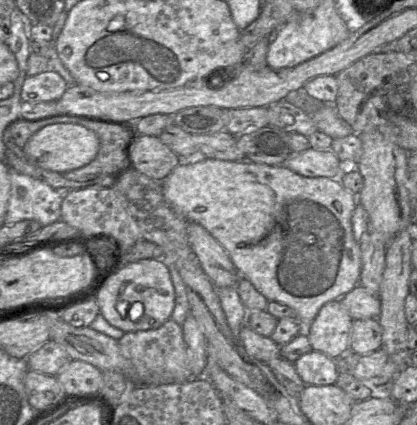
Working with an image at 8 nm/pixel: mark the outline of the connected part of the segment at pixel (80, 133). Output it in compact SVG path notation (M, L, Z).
M55 123L34 133L23 147L23 151L41 168L65 173L89 164L97 155L99 148L99 138L93 130L75 123Z

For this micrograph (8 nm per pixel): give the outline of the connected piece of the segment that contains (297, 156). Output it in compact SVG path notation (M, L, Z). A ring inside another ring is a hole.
M312 147L291 153L285 166L305 177L337 178L340 175L340 160L331 150L317 150Z

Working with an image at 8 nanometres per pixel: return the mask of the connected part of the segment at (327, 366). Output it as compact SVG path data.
M316 350L299 357L294 366L305 385L334 385L338 378L336 360Z

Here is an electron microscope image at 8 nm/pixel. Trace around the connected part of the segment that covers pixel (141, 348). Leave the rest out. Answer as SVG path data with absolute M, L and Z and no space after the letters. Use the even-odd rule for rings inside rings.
M172 318L156 329L125 332L118 342L122 354L130 359L136 368L138 384L135 385L180 383L193 379L182 325Z

